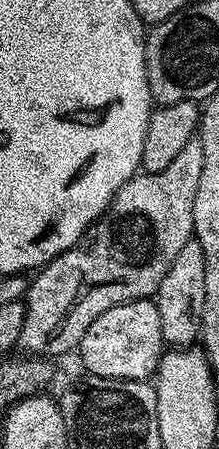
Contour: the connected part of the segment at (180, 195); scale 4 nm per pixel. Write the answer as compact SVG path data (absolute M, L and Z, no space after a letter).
M194 139L177 154L177 158L173 158L173 162L169 162L169 166L165 166L165 170L136 174L120 192L116 192L111 207L95 221L89 238L80 240L34 273L35 280L33 276L27 286L27 313L19 339L28 353L44 358L74 353L85 330L89 330L105 310L130 300L154 297L161 278L165 278L169 266L173 266L173 258L177 258L181 246L193 238L193 198L197 198L202 165L203 147Z

